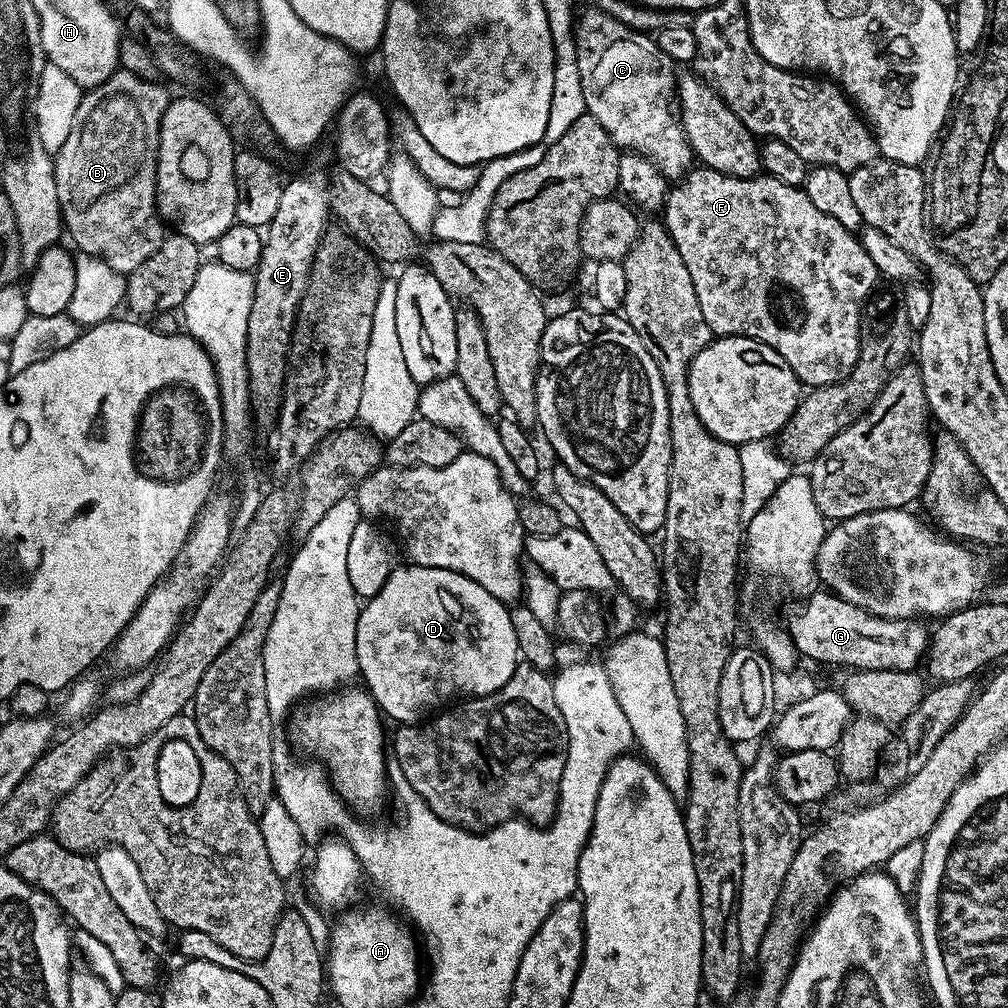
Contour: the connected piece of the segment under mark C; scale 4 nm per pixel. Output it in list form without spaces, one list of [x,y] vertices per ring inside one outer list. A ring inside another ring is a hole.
[[[603,7],[588,8],[579,13],[578,23],[574,28],[576,42],[576,65],[580,71],[580,85],[584,95],[584,107],[587,115],[594,117],[610,134],[617,148],[642,152],[654,161],[663,176],[679,178],[689,171],[694,164],[694,153],[684,136],[677,117],[668,109],[668,96],[674,88],[674,76],[668,73],[670,61],[661,52],[655,39],[645,38],[632,28],[618,22]]]

